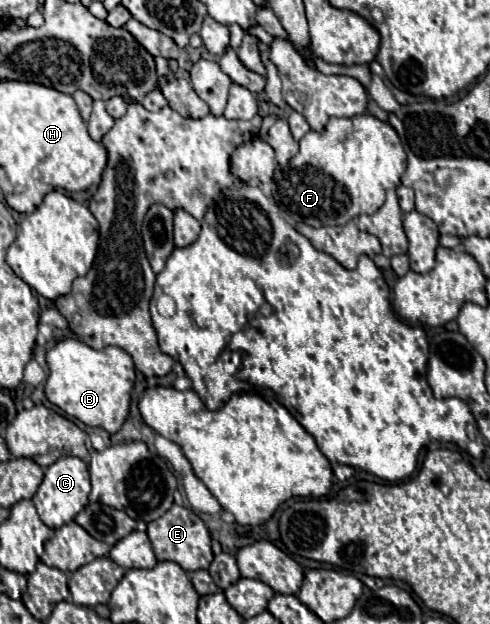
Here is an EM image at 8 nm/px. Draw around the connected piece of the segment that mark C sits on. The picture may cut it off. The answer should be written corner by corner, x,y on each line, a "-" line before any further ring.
62,456
54,464
50,464
44,472
44,480
38,486
32,502
40,514
40,520
50,528
60,528
74,520
74,516
88,504
90,494
90,478
88,464
76,456

